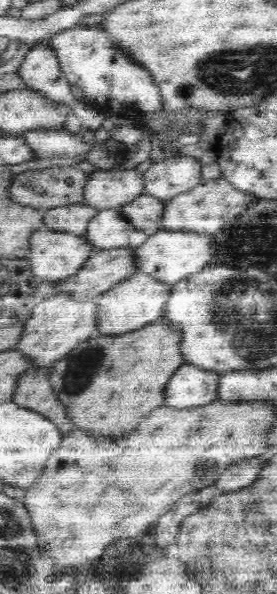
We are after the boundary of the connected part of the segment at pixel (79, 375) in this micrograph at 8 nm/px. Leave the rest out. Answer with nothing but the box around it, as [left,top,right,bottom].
[48,317,187,437]

